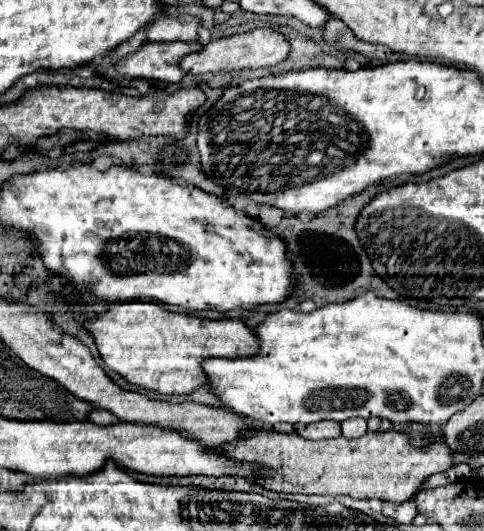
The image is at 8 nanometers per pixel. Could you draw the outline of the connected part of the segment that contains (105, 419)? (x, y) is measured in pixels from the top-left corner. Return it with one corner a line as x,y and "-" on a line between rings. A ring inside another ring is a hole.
95,410
95,412
89,416
89,422
97,424
97,426
113,426
113,424
119,424
121,420
119,420
115,414
107,412
107,410

